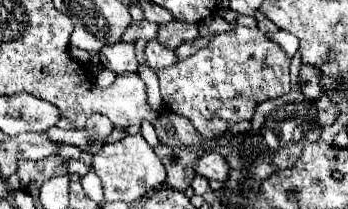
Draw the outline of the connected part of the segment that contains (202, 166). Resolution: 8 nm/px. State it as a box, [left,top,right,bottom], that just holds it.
[193,152,229,182]

